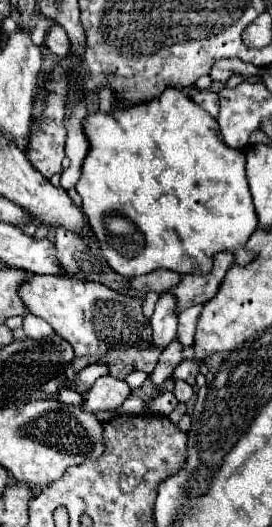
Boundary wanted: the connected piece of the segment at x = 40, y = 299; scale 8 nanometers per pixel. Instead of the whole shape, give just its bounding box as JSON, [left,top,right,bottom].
[18,276,162,378]

